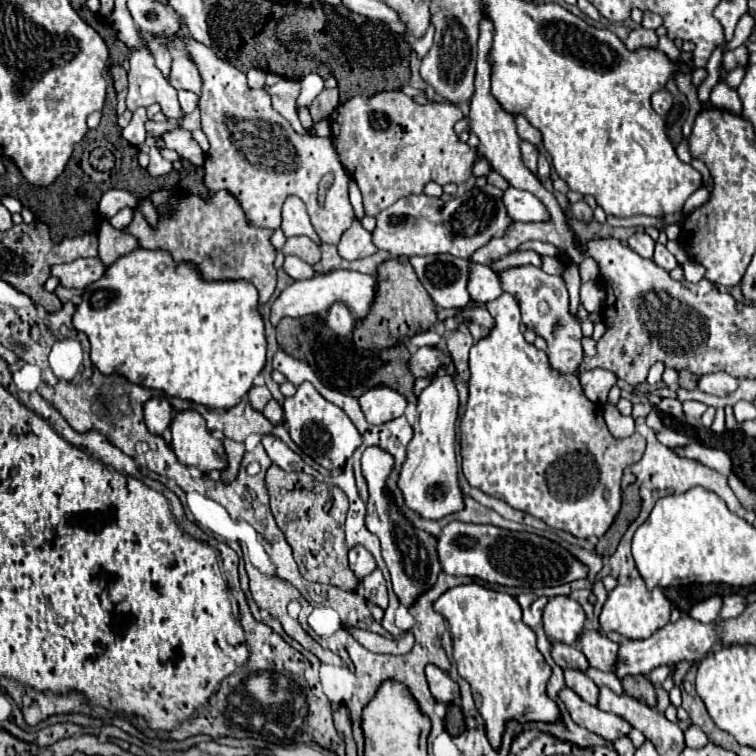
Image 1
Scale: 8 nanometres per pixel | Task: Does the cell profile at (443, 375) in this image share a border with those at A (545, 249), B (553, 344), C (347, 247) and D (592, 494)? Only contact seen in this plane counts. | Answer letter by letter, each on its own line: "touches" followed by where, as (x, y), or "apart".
A: apart
B: apart
C: apart
D: touches (457, 424)

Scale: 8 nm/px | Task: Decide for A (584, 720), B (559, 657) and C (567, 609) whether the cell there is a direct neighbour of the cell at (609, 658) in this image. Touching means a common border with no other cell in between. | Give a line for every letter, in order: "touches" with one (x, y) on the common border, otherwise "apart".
A: apart
B: touches (583, 655)
C: touches (580, 636)

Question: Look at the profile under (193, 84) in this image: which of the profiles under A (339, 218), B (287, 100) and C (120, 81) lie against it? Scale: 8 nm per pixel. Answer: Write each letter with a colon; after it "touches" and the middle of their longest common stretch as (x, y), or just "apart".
A: touches (199, 73)
B: apart
C: apart

